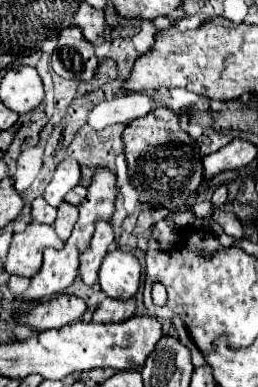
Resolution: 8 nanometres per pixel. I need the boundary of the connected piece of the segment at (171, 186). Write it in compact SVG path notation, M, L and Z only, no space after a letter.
M157 108L143 118L133 120L123 130L125 144L125 160L129 168L129 180L133 180L135 188L141 194L141 202L147 202L151 210L165 208L171 212L173 222L179 228L187 228L195 222L195 212L191 204L197 198L197 192L207 184L223 184L229 180L229 172L223 172L211 182L203 182L203 162L199 154L199 146L193 138L189 138L181 126L179 116L175 116L167 108Z

